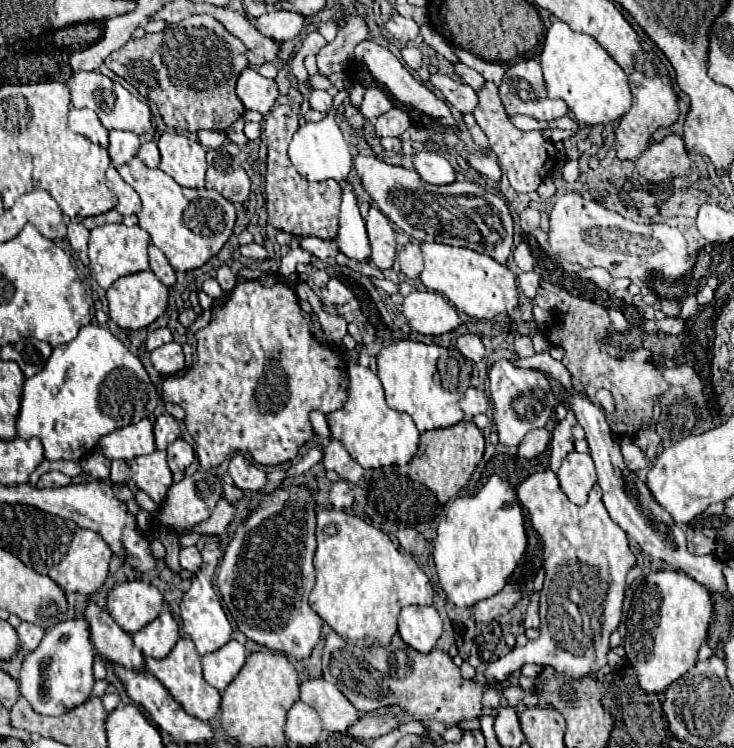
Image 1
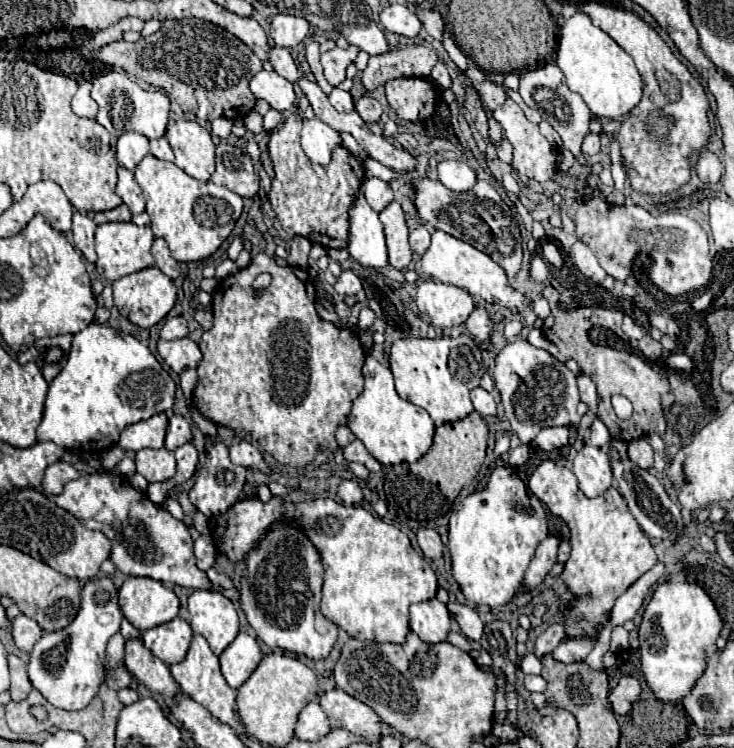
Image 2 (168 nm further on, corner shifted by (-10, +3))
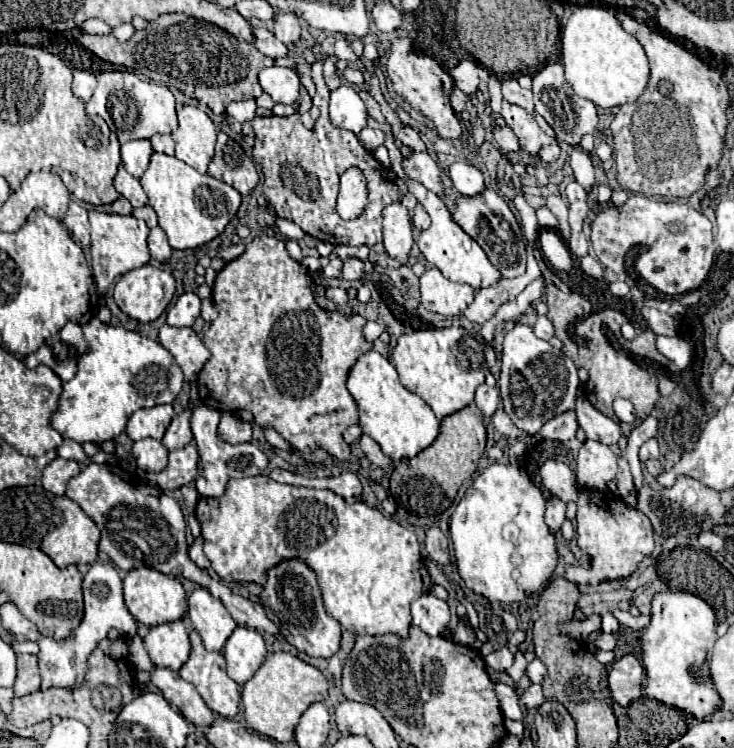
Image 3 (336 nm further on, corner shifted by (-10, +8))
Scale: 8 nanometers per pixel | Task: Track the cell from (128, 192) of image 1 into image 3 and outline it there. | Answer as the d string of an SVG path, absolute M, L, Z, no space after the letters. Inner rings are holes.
M123 166L119 168L119 172L115 176L115 188L121 196L125 196L133 204L133 208L141 208L147 204L147 194L143 192L139 180L133 178Z

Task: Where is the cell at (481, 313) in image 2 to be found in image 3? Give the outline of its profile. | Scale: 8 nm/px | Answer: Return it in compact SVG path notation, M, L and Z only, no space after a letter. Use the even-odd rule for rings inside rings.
M529 243L526 246L527 251L527 267L526 272L519 278L511 280L501 280L497 286L489 286L489 288L481 288L475 292L475 300L473 304L469 304L463 312L463 316L473 322L473 324L485 324L487 320L491 320L497 312L497 308L507 302L513 300L523 291L523 288L541 278L541 270L539 270L538 262L533 254L535 243Z

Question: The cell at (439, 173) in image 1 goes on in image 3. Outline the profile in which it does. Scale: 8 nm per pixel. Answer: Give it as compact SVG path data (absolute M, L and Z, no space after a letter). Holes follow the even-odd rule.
M453 162L449 166L449 178L463 196L475 196L485 188L483 172L467 162Z

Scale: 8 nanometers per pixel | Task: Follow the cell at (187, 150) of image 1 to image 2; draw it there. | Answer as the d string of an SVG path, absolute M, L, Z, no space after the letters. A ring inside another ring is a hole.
M171 121L165 133L175 153L175 165L187 175L209 181L215 171L215 143L211 133L195 121Z

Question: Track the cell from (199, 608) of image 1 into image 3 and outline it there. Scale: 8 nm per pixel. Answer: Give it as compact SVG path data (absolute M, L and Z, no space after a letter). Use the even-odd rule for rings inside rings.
M197 588L189 594L189 620L203 638L207 650L221 650L237 628L237 622L221 600L213 598L205 588Z

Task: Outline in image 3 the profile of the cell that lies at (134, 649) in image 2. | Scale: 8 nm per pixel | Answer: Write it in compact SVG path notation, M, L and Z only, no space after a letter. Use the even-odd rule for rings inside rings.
M155 666L151 670L151 682L161 690L167 702L179 708L179 712L195 726L207 728L213 722L213 712L207 708L195 686L185 682L177 670Z

